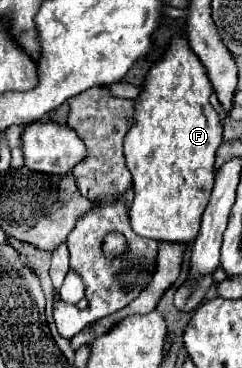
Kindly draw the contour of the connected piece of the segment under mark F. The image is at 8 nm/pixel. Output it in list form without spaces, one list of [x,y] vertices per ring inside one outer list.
[[[173,38],[167,54],[151,66],[141,96],[135,106],[135,120],[125,136],[125,158],[127,168],[133,174],[135,198],[129,210],[131,228],[141,238],[151,238],[157,242],[177,242],[189,244],[197,238],[201,216],[209,204],[213,178],[215,178],[215,154],[223,142],[223,126],[219,114],[213,110],[209,96],[213,86],[207,72],[193,50],[187,46],[185,38]]]

